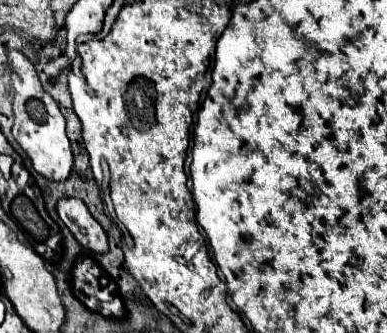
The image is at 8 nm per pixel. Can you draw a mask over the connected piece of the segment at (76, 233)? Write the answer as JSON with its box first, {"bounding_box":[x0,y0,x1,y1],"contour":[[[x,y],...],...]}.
{"bounding_box":[57,197,107,253],"contour":[[[65,197],[57,203],[57,213],[61,221],[67,225],[67,229],[73,233],[73,237],[93,253],[105,253],[107,251],[107,233],[103,227],[93,219],[87,205],[81,199]]]}

